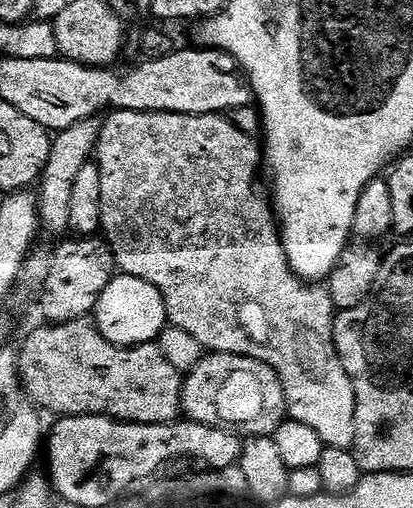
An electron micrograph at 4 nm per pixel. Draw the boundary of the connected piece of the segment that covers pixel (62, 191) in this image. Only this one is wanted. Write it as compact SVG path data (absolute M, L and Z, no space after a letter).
M93 118L74 122L74 126L59 129L52 136L50 158L46 158L44 173L38 181L38 207L40 210L40 226L45 233L63 237L69 231L70 197L74 190L74 182L78 178L82 166L88 164L94 156L96 143L100 137L101 121Z

